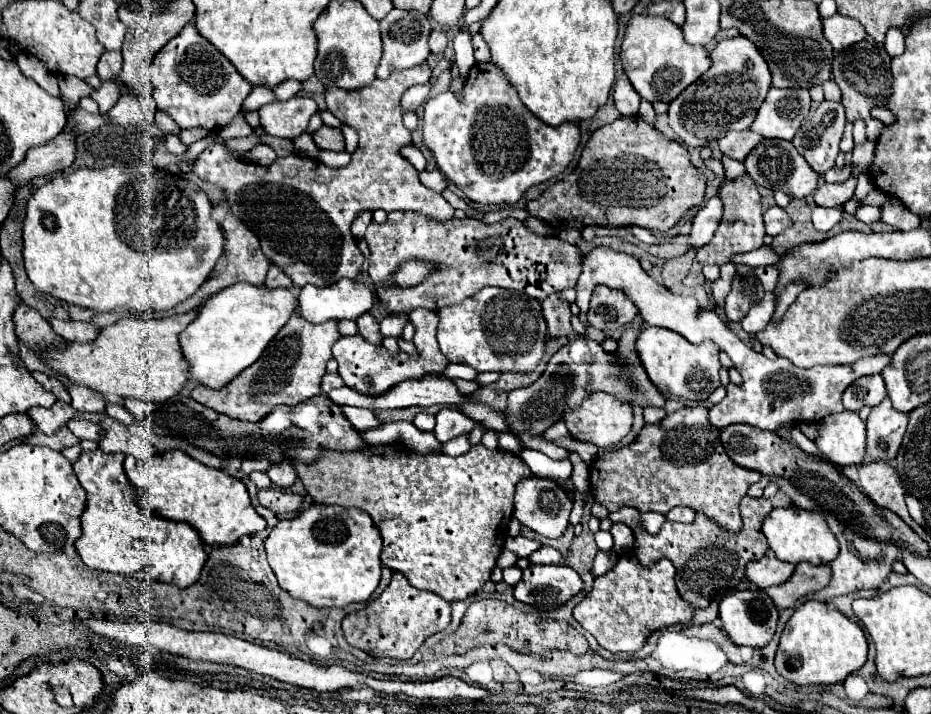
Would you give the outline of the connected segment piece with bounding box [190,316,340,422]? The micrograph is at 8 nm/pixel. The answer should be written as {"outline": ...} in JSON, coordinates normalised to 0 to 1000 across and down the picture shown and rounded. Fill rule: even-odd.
{"outline":[[[311,445],[301,468],[288,482],[284,490],[284,501],[275,507],[275,513],[266,513],[253,535],[245,538],[241,546],[223,546],[221,541],[211,541],[206,546],[206,557],[236,580],[247,585],[277,591],[286,580],[292,577],[294,569],[307,566],[316,569],[346,549],[346,527],[350,524],[350,507],[357,501],[357,482],[365,473],[361,462],[361,451],[348,451],[348,457],[335,457],[322,445]],[[316,468],[318,468],[318,490],[316,490]]]}

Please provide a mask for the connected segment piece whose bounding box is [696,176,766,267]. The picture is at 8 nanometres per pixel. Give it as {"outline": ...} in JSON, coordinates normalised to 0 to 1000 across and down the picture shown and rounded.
{"outline":[[[797,246],[786,255],[780,255],[771,269],[778,277],[778,305],[776,305],[765,339],[750,350],[748,364],[752,367],[752,373],[769,371],[773,374],[784,367],[787,359],[812,350],[821,342],[818,333],[823,325],[821,311],[818,311],[818,286],[816,286],[816,272],[814,272],[810,252],[806,246]]]}

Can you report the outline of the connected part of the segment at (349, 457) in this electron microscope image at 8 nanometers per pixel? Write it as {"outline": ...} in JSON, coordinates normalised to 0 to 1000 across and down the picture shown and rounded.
{"outline":[[[511,622],[507,625],[501,636],[496,639],[481,639],[481,636],[449,636],[445,630],[438,630],[434,625],[397,625],[395,630],[380,630],[380,633],[348,633],[339,650],[322,650],[322,653],[316,653],[318,661],[320,661],[320,669],[324,672],[324,678],[329,681],[331,692],[337,697],[339,706],[357,706],[357,709],[367,709],[367,711],[387,711],[391,714],[404,734],[404,739],[408,742],[410,748],[410,756],[412,756],[412,768],[410,768],[410,793],[419,796],[419,798],[427,798],[432,801],[438,815],[447,824],[455,824],[455,826],[462,826],[462,829],[468,829],[470,835],[475,835],[477,840],[485,843],[485,840],[498,840],[503,838],[505,832],[509,832],[511,826],[516,826],[520,821],[520,815],[526,810],[526,801],[528,796],[533,793],[533,784],[539,773],[539,759],[541,754],[546,751],[546,731],[550,728],[550,703],[552,703],[552,681],[559,669],[565,669],[569,667],[569,655],[561,647],[559,639],[554,636],[544,636],[539,630],[524,630],[522,625],[518,622]]]}

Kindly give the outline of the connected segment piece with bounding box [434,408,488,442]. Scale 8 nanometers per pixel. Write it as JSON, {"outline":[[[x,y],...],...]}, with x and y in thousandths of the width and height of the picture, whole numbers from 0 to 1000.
{"outline":[[[475,571],[470,580],[468,580],[468,597],[466,597],[466,608],[473,619],[481,619],[490,611],[496,611],[496,608],[503,608],[507,605],[509,599],[518,599],[520,605],[524,599],[520,599],[516,591],[507,588],[505,583],[501,583],[498,577],[494,574],[488,574],[488,571]]]}

